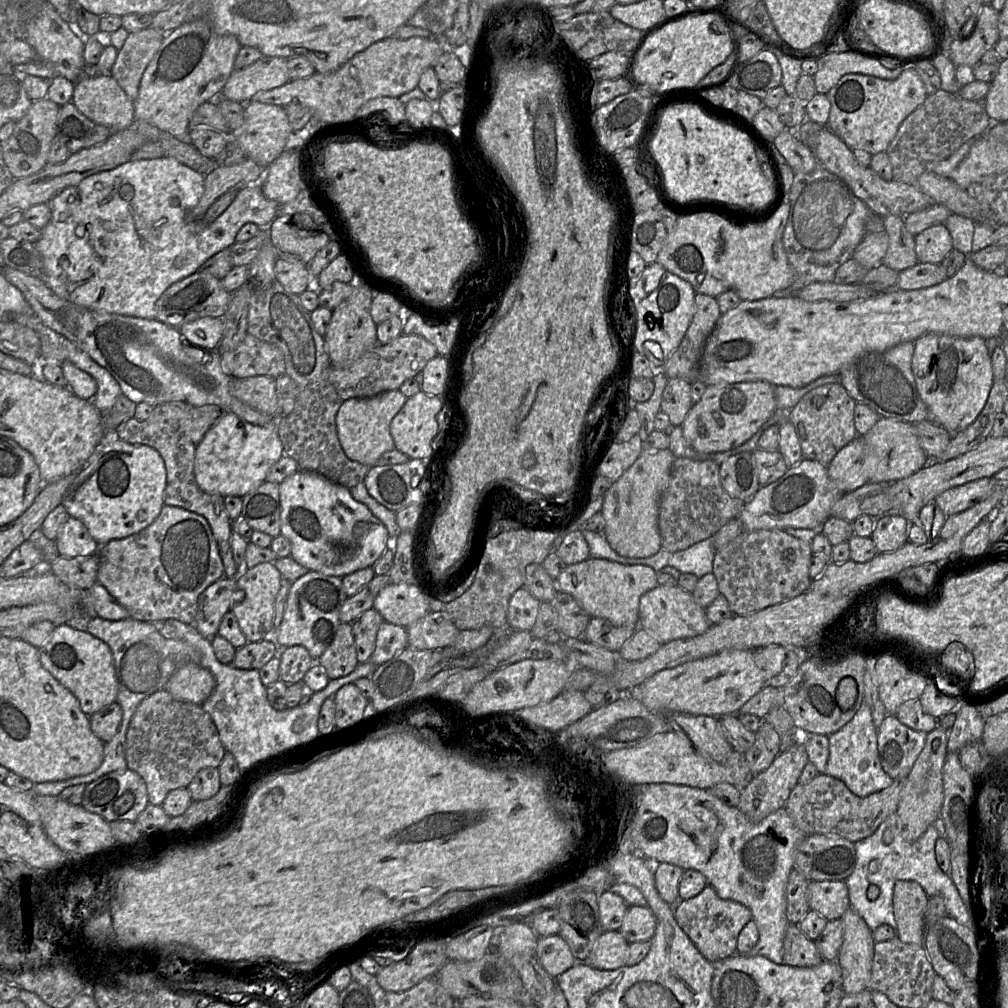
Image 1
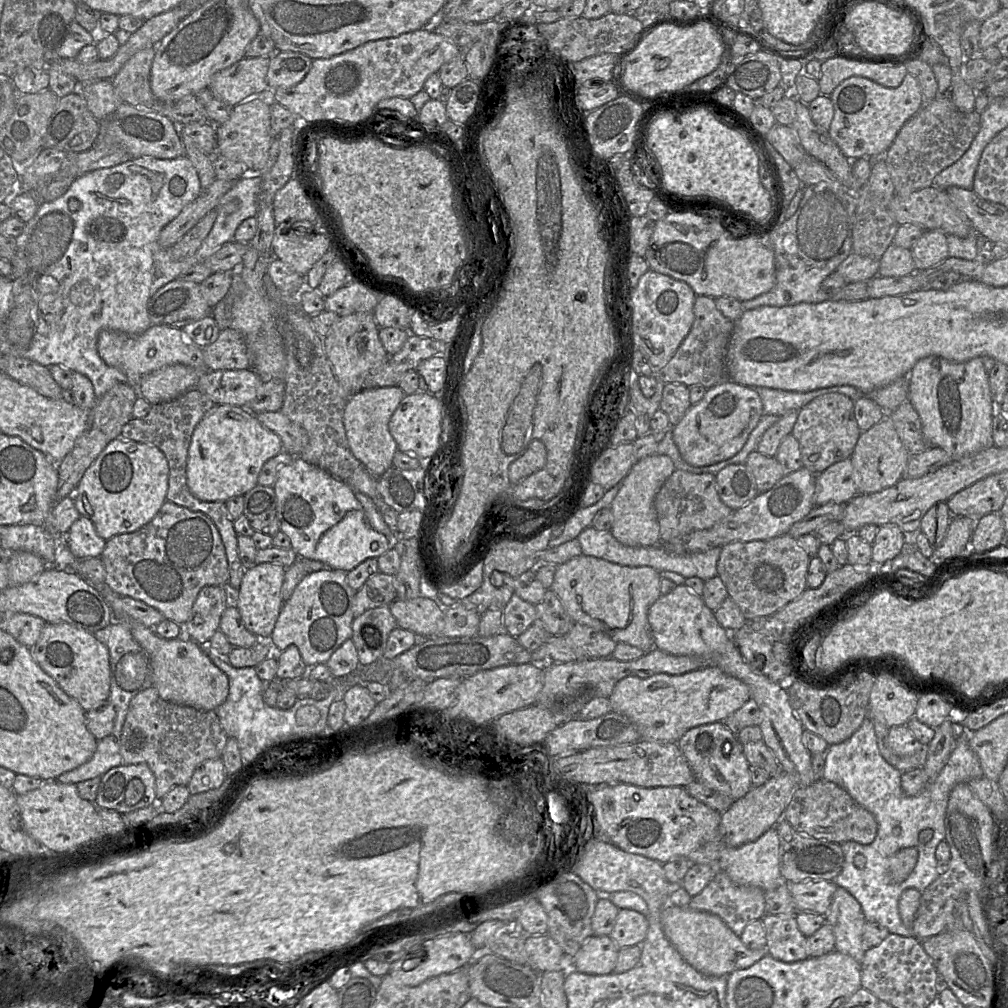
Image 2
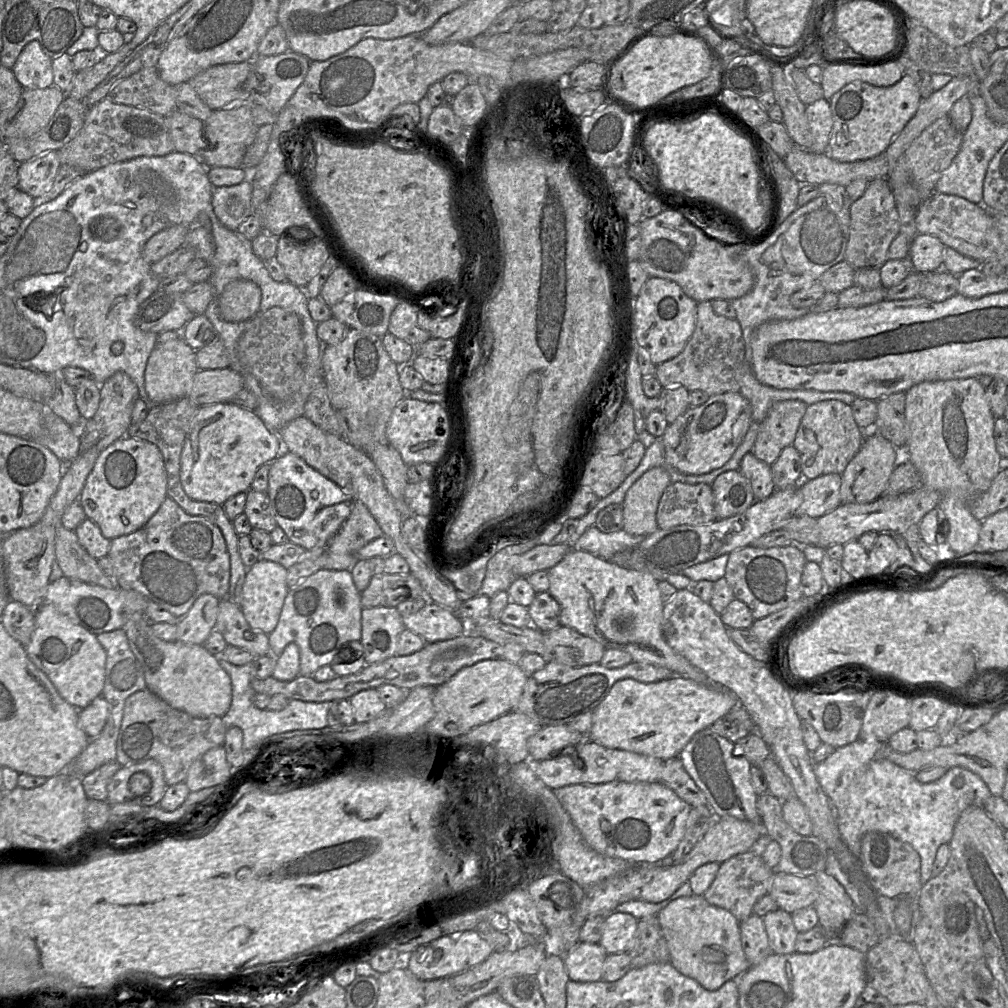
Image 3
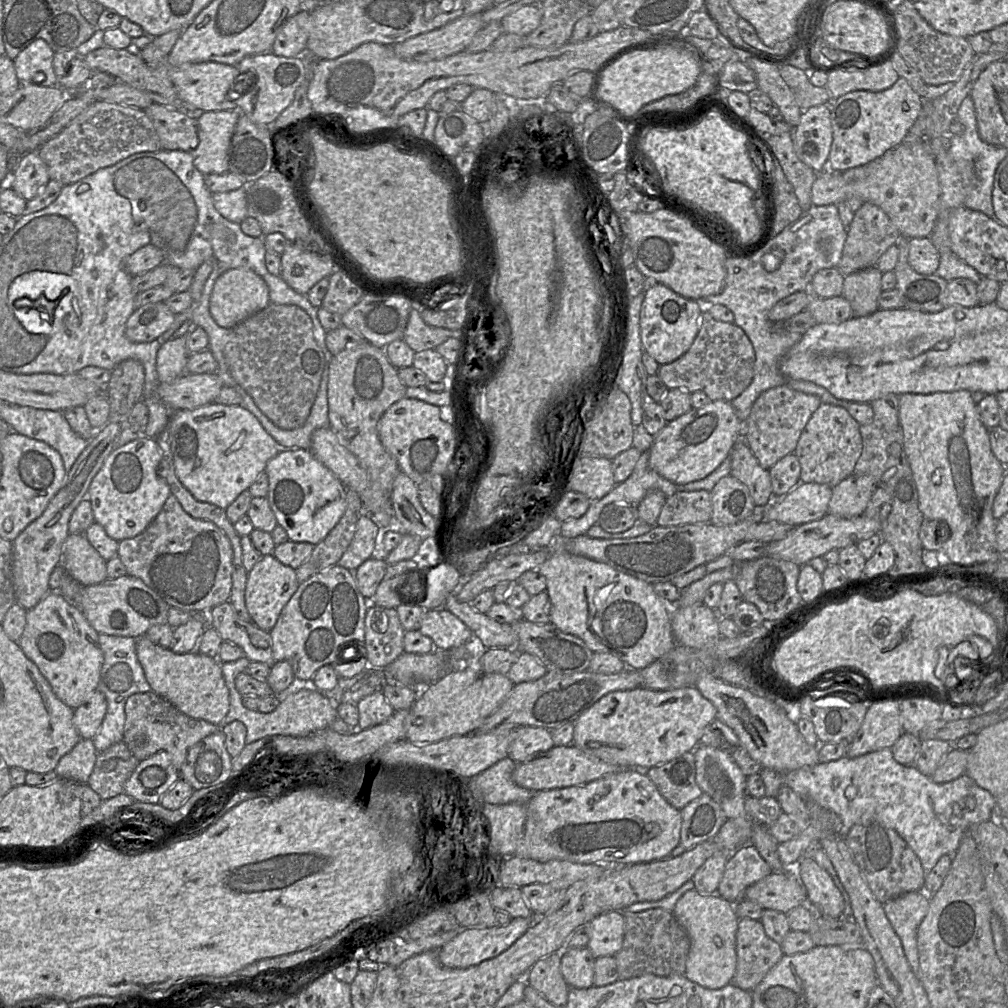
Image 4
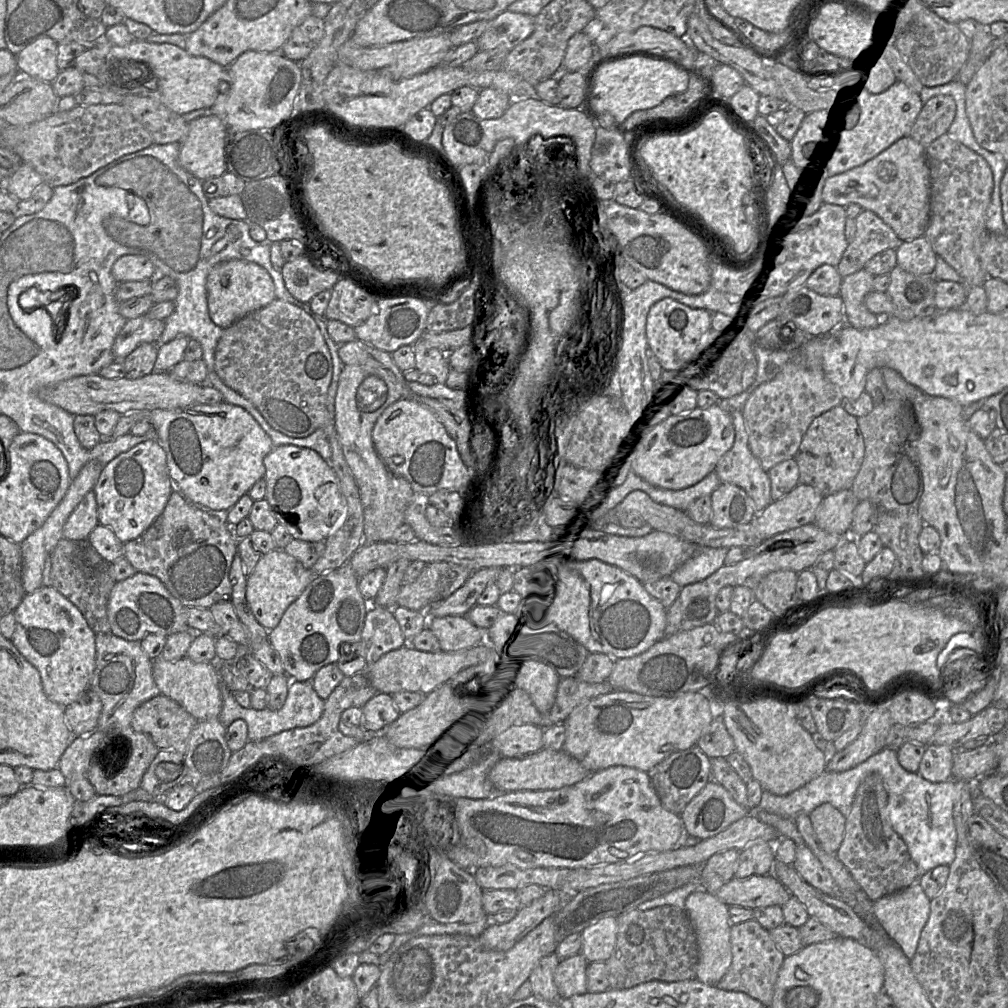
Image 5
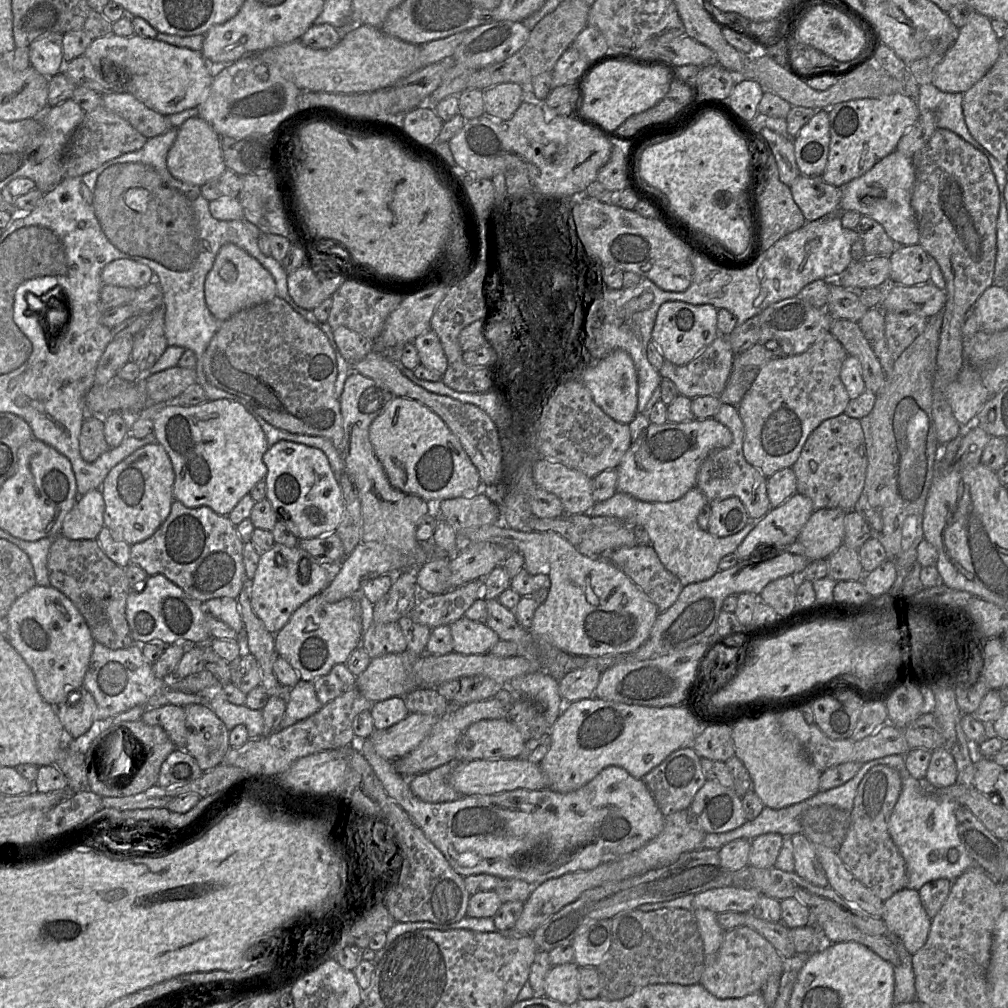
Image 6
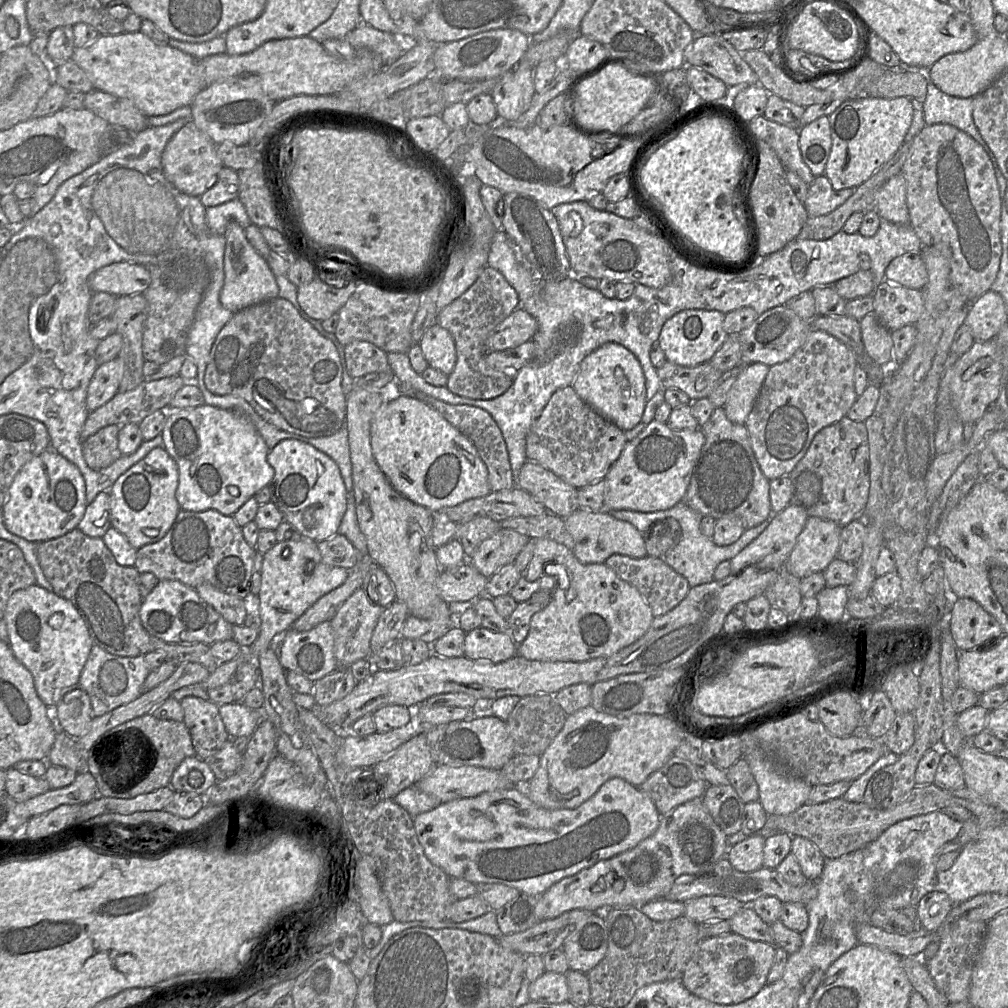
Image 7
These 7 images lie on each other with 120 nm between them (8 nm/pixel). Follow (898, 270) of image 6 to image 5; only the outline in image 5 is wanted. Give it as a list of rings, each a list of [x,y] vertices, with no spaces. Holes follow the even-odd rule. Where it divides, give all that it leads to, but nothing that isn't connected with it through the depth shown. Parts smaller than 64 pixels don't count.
[[[923,236],[903,241],[896,248],[897,265],[914,275],[932,274],[937,255]]]

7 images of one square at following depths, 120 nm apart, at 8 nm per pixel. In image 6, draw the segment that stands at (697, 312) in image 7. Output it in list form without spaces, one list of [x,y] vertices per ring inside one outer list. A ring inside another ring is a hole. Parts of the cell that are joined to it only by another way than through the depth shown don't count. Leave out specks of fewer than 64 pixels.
[[[667,301],[657,312],[652,329],[652,341],[657,345],[665,361],[674,365],[686,365],[709,346],[719,335],[717,310],[713,305],[693,305],[681,301]]]

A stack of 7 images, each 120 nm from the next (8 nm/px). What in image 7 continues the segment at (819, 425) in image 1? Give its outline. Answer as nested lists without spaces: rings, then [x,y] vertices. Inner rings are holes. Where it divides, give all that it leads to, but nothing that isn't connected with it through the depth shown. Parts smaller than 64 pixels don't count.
[[[845,416],[821,429],[789,476],[792,503],[804,508],[809,517],[830,520],[840,527],[864,519],[870,488],[869,441],[865,423]]]

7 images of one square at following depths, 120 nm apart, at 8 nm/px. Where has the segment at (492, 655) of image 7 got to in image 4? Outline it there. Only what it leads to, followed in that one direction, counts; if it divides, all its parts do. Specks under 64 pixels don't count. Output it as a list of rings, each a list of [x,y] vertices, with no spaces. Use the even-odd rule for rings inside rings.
[[[445,607],[426,611],[419,631],[429,637],[438,650],[450,650],[474,639],[472,631]]]

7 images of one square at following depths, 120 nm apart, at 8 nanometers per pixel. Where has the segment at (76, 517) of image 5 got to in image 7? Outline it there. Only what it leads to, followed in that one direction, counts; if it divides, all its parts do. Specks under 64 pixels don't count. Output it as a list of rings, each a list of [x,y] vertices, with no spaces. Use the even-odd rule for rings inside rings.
[[[102,491],[87,505],[77,529],[89,537],[102,538],[110,527],[109,494]]]

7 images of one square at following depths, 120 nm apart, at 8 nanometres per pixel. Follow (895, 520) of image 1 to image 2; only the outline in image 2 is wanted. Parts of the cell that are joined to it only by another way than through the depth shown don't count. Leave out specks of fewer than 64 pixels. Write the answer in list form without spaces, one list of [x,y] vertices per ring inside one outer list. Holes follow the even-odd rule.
[[[896,525],[879,526],[872,545],[872,562],[885,565],[894,559],[902,550],[908,535]]]

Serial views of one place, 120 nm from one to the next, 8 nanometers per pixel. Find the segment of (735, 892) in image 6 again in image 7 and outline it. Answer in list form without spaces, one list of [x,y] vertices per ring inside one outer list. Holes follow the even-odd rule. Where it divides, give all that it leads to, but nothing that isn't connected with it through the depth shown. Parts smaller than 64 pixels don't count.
[[[719,895],[702,896],[690,899],[687,902],[685,902],[685,911],[683,915],[685,915],[687,918],[689,918],[690,920],[692,920],[697,924],[712,919],[729,920],[744,906],[749,906],[749,905],[745,905],[739,900],[732,897],[719,896]]]

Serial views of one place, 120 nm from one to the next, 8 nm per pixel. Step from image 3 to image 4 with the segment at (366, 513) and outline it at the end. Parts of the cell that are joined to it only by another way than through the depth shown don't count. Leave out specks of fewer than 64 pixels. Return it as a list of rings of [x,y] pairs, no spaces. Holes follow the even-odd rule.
[[[362,514],[357,522],[352,542],[344,552],[338,565],[351,572],[379,552],[380,529],[368,514]]]

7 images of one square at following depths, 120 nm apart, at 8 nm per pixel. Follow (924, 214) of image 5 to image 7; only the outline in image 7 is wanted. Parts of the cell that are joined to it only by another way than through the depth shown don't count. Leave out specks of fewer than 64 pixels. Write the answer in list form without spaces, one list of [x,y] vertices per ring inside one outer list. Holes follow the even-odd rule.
[[[902,173],[890,178],[875,194],[872,209],[881,219],[898,225],[909,225],[906,204],[906,182]]]

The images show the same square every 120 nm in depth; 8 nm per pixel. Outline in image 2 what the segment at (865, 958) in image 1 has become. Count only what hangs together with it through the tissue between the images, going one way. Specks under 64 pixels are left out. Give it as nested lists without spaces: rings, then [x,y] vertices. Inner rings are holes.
[[[837,887],[825,919],[835,935],[835,950],[861,963],[868,950],[862,942],[866,919],[856,899],[842,887]]]

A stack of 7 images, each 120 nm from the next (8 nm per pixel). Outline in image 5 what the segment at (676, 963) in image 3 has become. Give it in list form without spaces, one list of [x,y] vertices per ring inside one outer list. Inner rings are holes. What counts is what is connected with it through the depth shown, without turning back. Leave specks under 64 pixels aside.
[[[698,891],[686,898],[684,910],[694,927],[698,941],[699,962],[695,979],[708,985],[716,985],[727,973],[732,963],[730,942],[732,924],[729,920],[729,906],[715,894]]]

